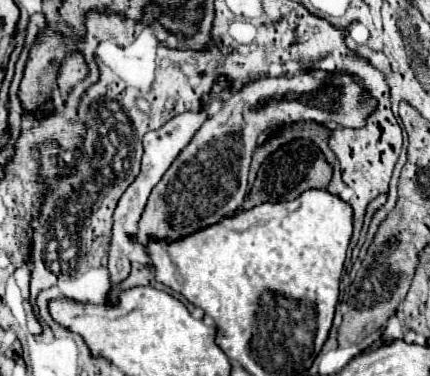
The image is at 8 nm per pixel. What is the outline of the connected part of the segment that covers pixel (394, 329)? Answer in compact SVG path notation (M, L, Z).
M392 315L388 320L388 326L384 331L383 339L385 342L392 342L396 339L403 339L404 335L399 326L399 320L396 315Z

